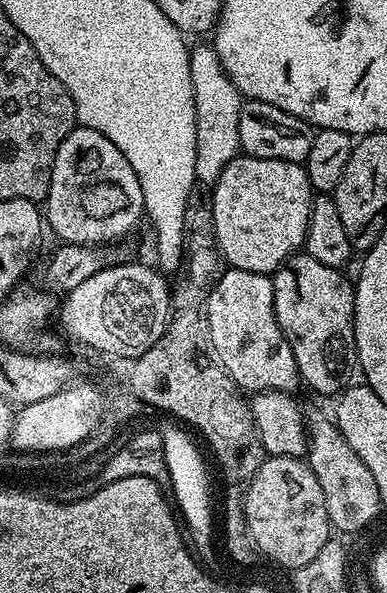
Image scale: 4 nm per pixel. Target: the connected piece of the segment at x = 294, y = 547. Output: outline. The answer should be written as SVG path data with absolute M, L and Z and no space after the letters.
M267 456L263 465L246 485L247 496L242 497L244 520L254 547L268 561L282 567L300 568L313 558L317 550L332 539L331 519L325 510L325 494L321 494L321 482L302 459L284 456Z

